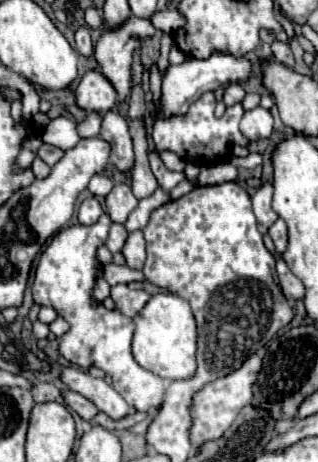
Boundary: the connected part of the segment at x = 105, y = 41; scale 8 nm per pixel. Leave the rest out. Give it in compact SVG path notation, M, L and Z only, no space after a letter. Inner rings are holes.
M129 16L121 26L105 28L105 32L99 36L94 47L94 58L101 72L111 80L111 84L115 84L115 90L119 92L119 100L123 100L131 90L131 64L133 64L133 52L137 48L137 40L133 38L139 36L141 40L145 40L153 32L155 28L151 28L149 20L139 20L137 16Z

